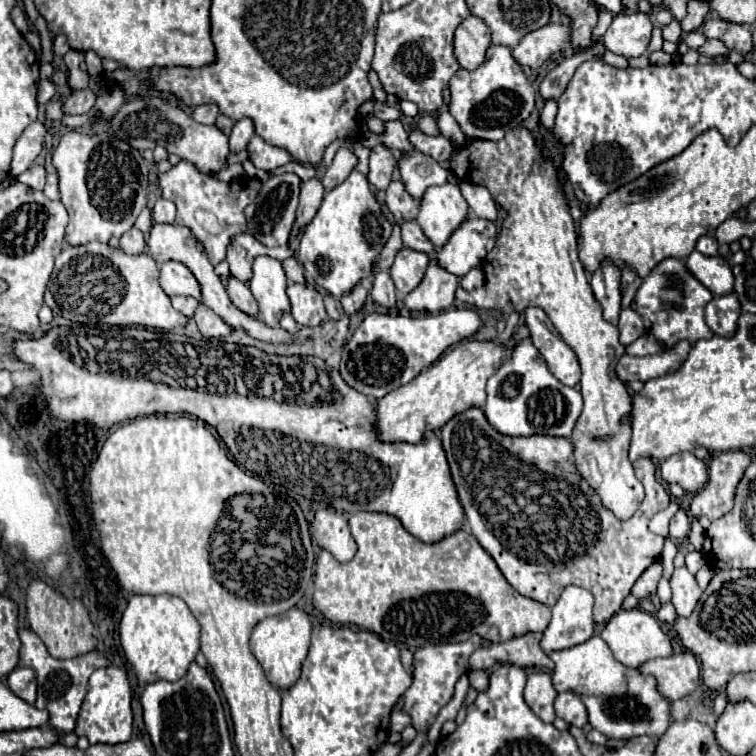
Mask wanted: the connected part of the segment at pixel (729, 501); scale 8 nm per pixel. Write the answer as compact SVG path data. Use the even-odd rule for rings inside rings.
M726 451L712 457L708 467L708 483L692 497L690 513L694 519L706 515L710 521L728 515L734 507L734 495L744 471L752 463L746 451Z

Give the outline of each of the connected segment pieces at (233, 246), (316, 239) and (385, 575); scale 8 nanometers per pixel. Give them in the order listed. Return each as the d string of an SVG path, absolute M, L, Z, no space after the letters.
M242 233L236 239L232 239L232 243L228 245L226 261L230 265L230 275L240 279L240 281L248 281L252 277L250 265L252 265L256 255L270 255L270 257L278 257L282 261L282 259L292 257L294 251L288 245L268 249L260 241L256 241L250 233Z
M352 171L342 185L336 185L324 195L316 217L308 223L308 227L304 227L298 261L304 265L310 281L334 297L340 297L370 275L372 263L390 237L390 231L392 225L384 219L368 179L362 173Z
M356 513L350 517L350 529L352 529L352 537L358 543L358 553L350 563L336 563L334 557L330 557L328 551L322 551L316 563L316 579L314 579L314 607L332 623L346 623L346 625L356 625L360 629L368 629L376 635L380 635L384 641L392 641L396 645L406 645L408 649L416 649L422 645L432 645L432 643L458 643L458 641L466 641L472 635L480 635L484 641L496 643L496 641L508 641L512 637L530 633L530 631L544 631L550 623L550 607L528 599L524 595L520 595L508 581L506 577L500 573L500 569L494 565L494 559L480 547L480 543L474 539L474 535L470 535L464 529L454 531L452 535L440 539L438 543L422 543L418 541L414 535L410 535L404 525L400 523L400 519L396 519L394 515L388 513Z

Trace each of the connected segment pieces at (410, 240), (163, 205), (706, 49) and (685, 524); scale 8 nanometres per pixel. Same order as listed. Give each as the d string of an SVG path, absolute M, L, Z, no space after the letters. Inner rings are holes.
M404 221L404 223L400 223L400 229L402 229L402 241L406 247L416 249L416 251L424 251L428 255L436 253L434 245L426 239L426 235L422 233L422 229L416 221Z
M158 199L154 209L152 209L152 217L154 217L156 223L174 223L174 219L176 219L176 205L172 201Z
M706 41L700 49L698 49L698 53L700 55L706 55L706 57L712 57L712 55L722 55L722 53L726 53L728 49L724 47L724 43L720 43L720 41Z
M680 509L670 521L670 539L684 539L690 531L690 521L684 509Z

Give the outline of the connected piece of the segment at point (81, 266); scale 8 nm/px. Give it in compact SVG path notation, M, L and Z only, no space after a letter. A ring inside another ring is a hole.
M96 241L82 247L68 245L62 249L56 257L44 303L56 315L84 325L138 325L170 331L188 321L188 317L172 307L170 297L158 285L158 263L148 253L126 255L122 249Z

